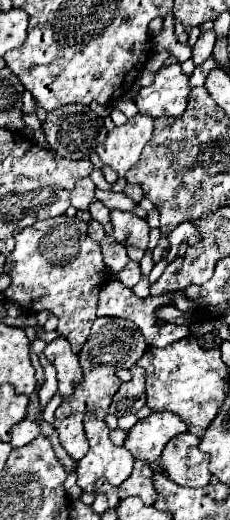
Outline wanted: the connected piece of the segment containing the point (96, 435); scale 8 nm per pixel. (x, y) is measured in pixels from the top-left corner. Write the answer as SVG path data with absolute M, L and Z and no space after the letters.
M93 412L85 414L85 434L89 440L89 452L77 462L77 484L85 492L93 492L95 482L105 478L109 484L119 486L129 478L135 458L127 448L119 448L109 438L109 428L105 420L97 418Z

